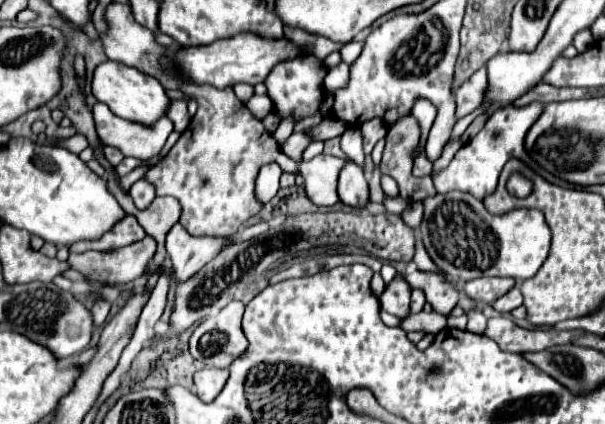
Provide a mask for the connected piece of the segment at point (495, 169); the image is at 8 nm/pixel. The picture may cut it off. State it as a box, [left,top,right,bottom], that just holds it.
[434,102,543,200]

